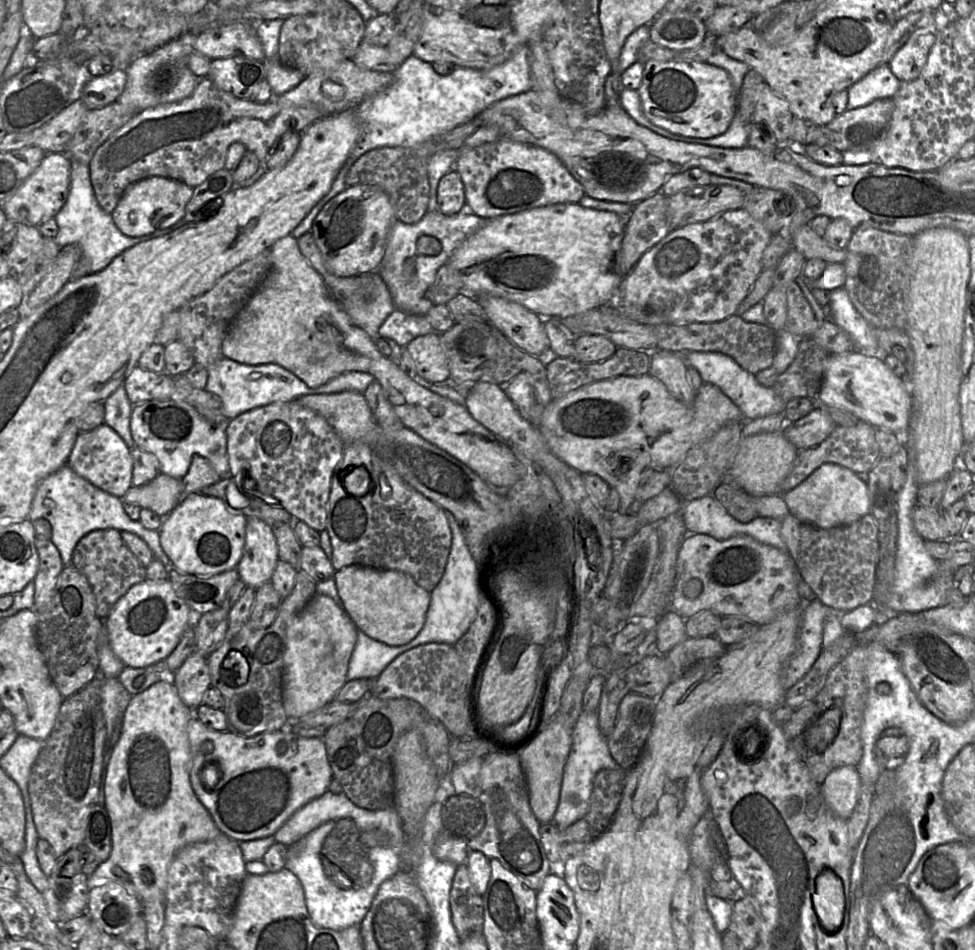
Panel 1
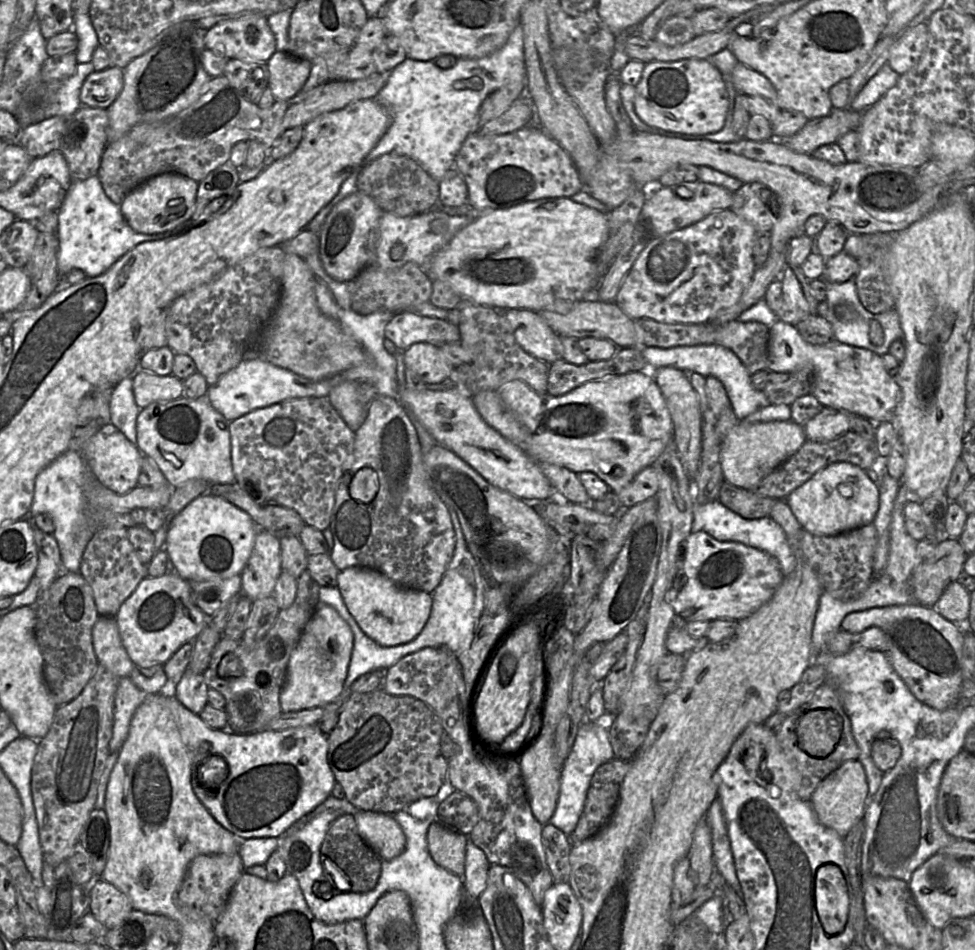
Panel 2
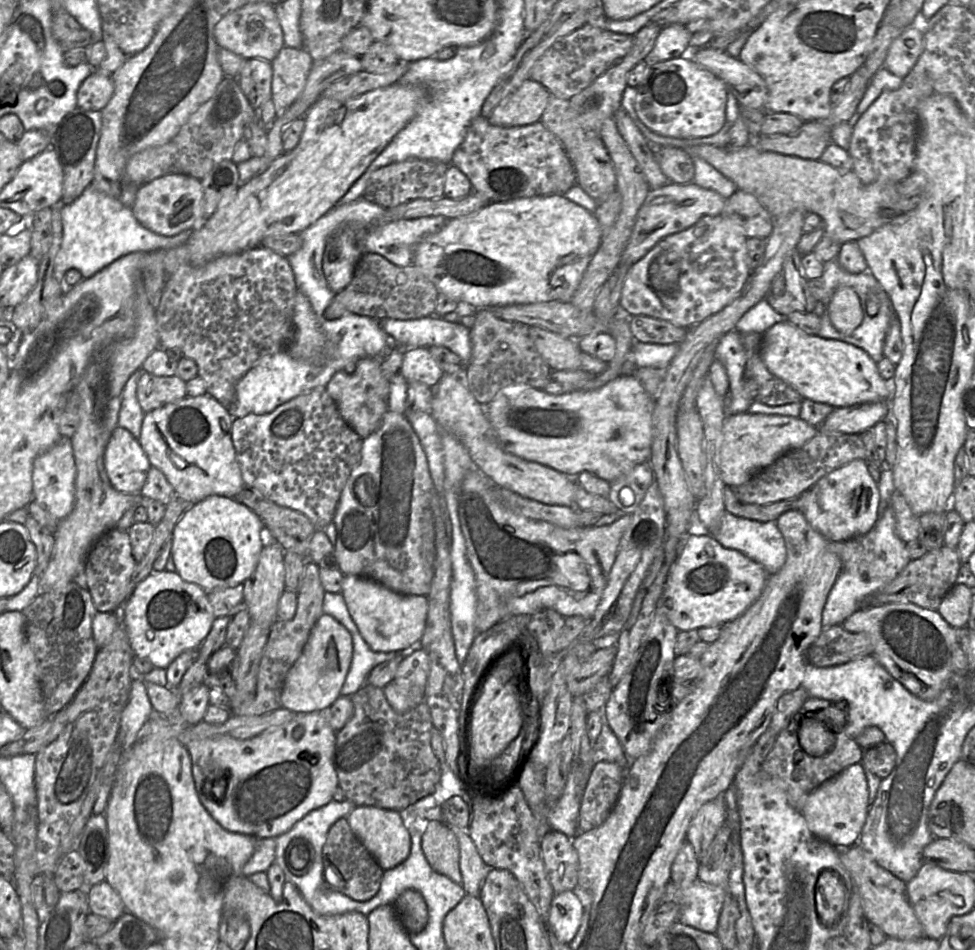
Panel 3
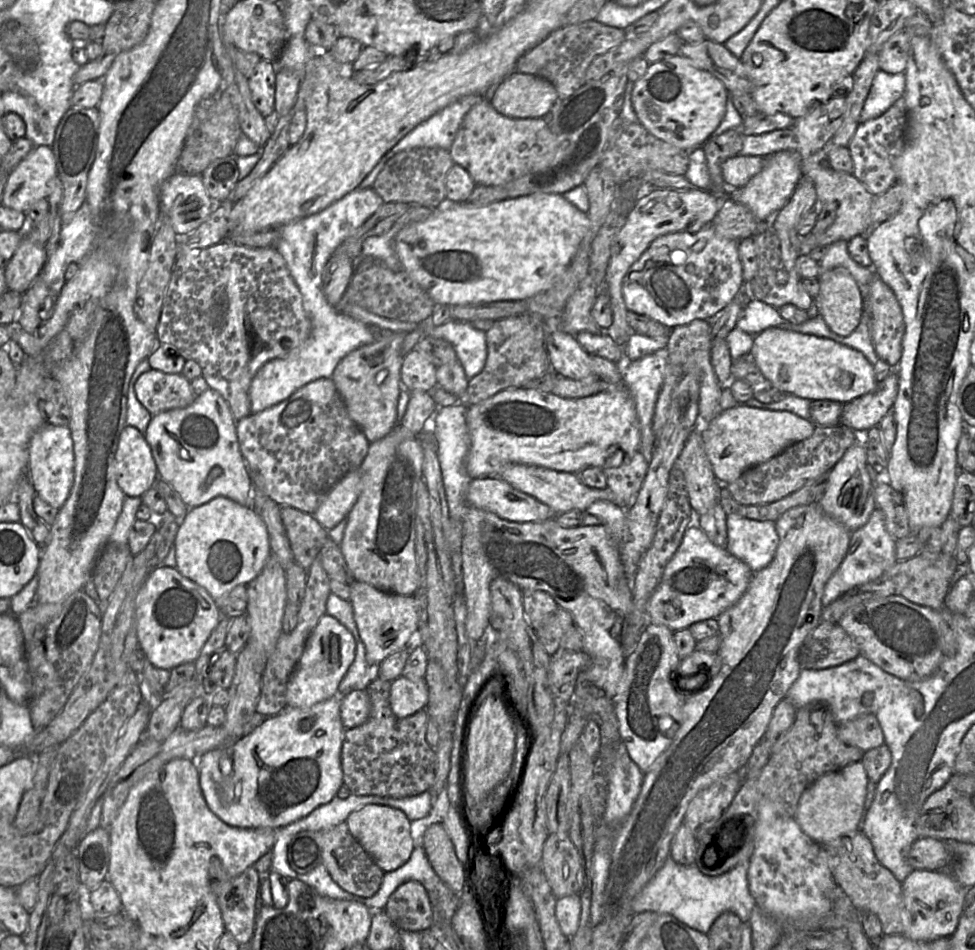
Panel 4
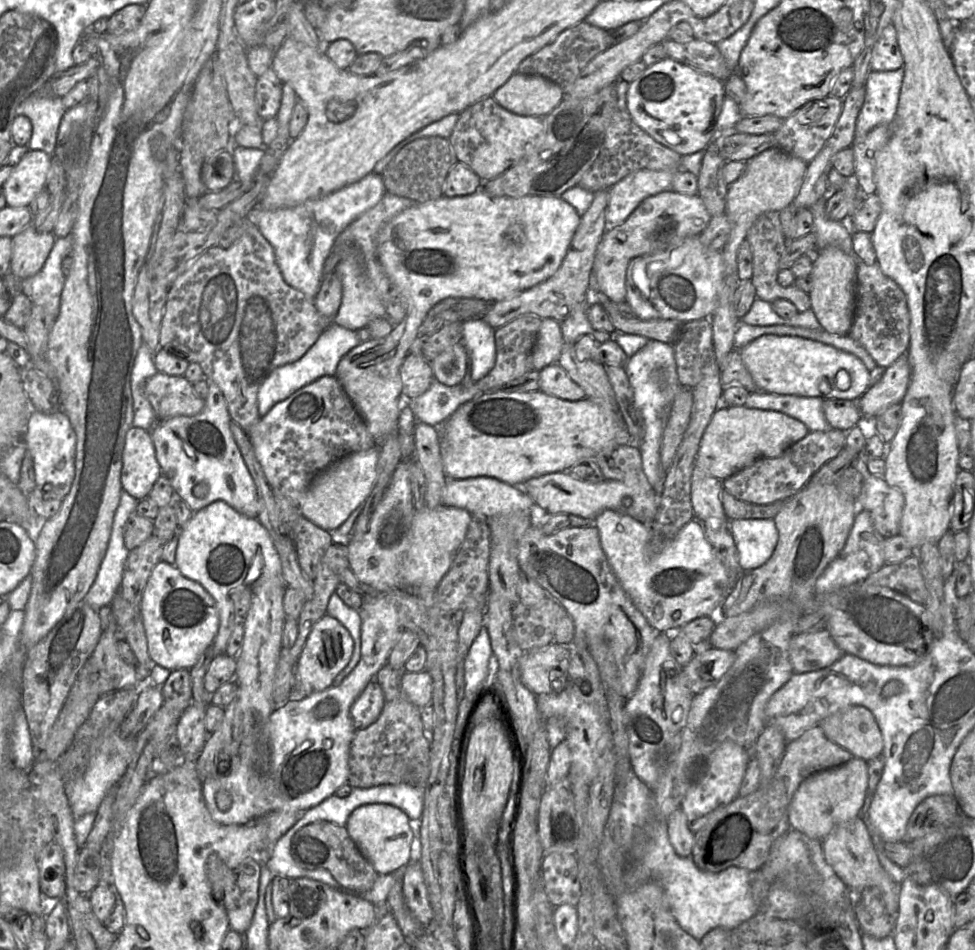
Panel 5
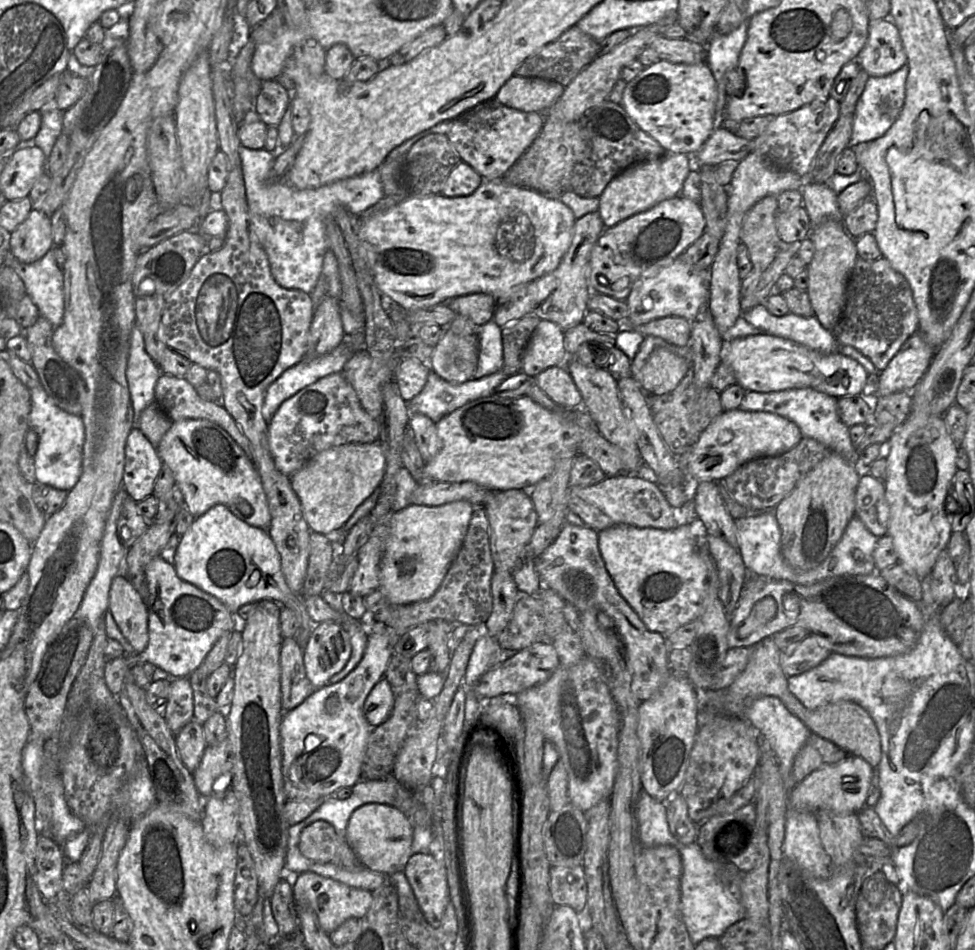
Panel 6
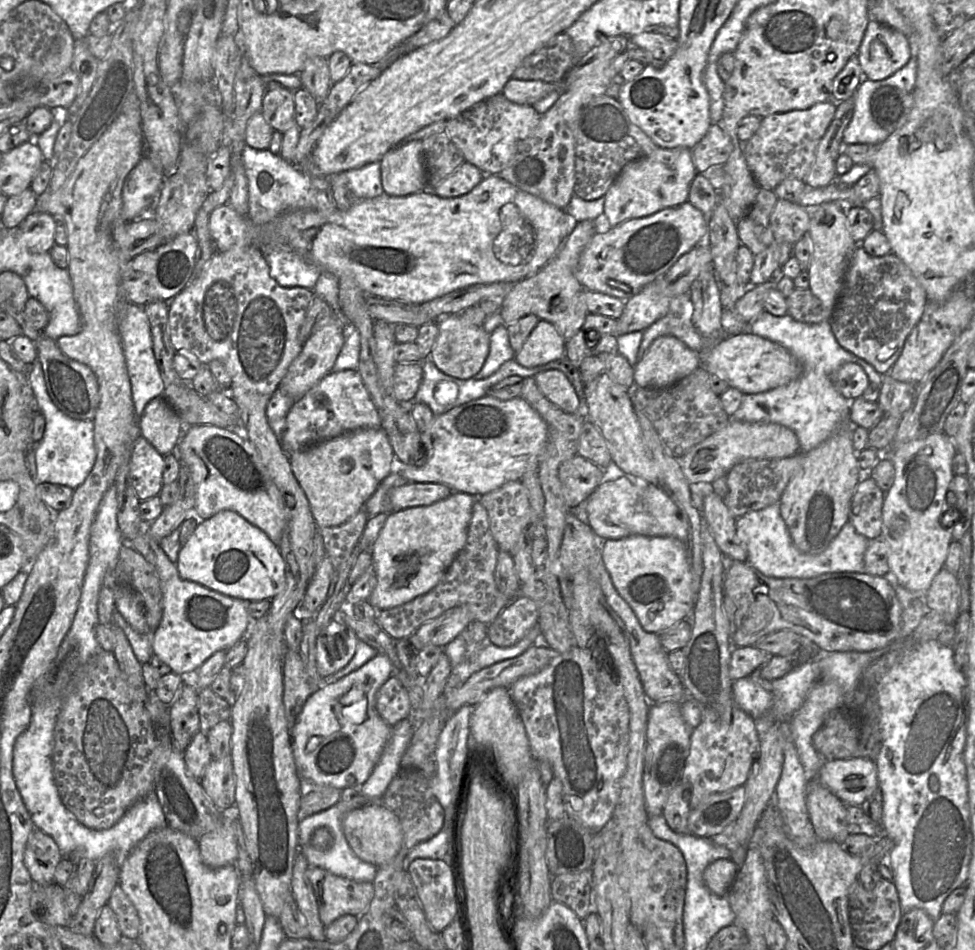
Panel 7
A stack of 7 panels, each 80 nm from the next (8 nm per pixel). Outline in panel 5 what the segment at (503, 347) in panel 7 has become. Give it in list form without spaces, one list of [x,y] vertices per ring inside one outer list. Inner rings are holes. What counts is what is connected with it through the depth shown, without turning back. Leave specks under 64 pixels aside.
[[[482,318],[465,320],[462,322],[461,343],[469,359],[468,379],[477,382],[495,365],[495,329]]]

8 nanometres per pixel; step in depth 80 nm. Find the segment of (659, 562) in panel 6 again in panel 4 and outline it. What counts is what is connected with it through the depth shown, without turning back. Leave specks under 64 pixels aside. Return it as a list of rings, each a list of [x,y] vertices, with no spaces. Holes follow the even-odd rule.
[[[599,500],[592,503],[586,510],[590,515],[602,521],[613,540],[621,546],[625,539],[627,511],[613,502]],[[688,526],[682,542],[667,563],[662,578],[647,603],[649,622],[667,626],[673,631],[687,629],[691,624],[720,615],[736,603],[747,590],[754,571],[727,548],[715,545],[698,527]]]

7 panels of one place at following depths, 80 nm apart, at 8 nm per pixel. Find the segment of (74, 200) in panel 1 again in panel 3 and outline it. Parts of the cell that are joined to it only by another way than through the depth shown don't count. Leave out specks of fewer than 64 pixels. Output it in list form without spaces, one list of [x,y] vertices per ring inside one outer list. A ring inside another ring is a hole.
[[[91,184],[75,201],[63,205],[61,220],[63,237],[54,262],[54,276],[60,282],[71,268],[79,270],[85,279],[129,253],[176,248],[184,244],[192,232],[187,230],[175,236],[156,234],[143,227],[130,208]]]

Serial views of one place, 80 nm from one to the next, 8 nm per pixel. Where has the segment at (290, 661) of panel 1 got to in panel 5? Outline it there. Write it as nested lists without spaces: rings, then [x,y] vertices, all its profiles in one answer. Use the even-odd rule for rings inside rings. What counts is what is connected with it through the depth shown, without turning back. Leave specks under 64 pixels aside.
[[[325,614],[309,633],[294,668],[294,689],[289,700],[323,691],[332,686],[335,677],[347,666],[354,650],[354,642],[347,629],[335,618]]]

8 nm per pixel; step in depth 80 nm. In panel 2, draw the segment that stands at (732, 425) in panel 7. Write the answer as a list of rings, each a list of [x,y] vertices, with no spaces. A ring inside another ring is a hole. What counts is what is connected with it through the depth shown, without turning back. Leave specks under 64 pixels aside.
[[[792,420],[752,424],[740,421],[721,444],[720,464],[724,479],[736,487],[755,491],[767,475],[795,454],[806,441],[803,426]]]

